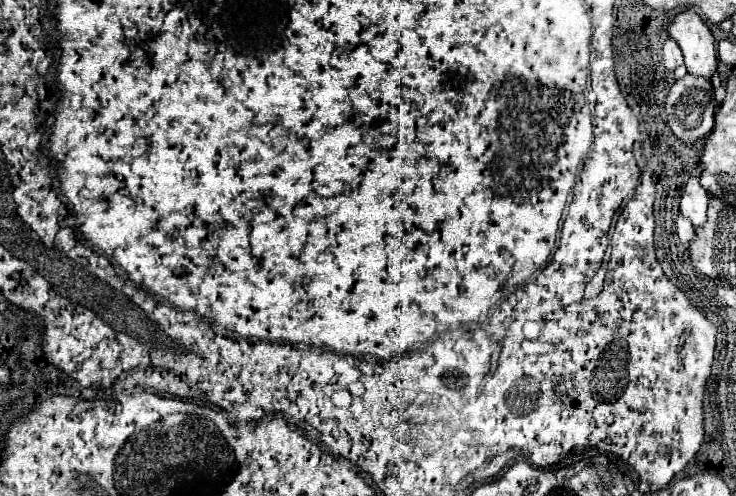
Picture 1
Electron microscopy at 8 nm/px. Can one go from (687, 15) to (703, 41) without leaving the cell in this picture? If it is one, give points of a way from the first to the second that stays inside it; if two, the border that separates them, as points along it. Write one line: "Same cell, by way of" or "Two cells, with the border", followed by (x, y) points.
Same cell, by way of (705, 38)

